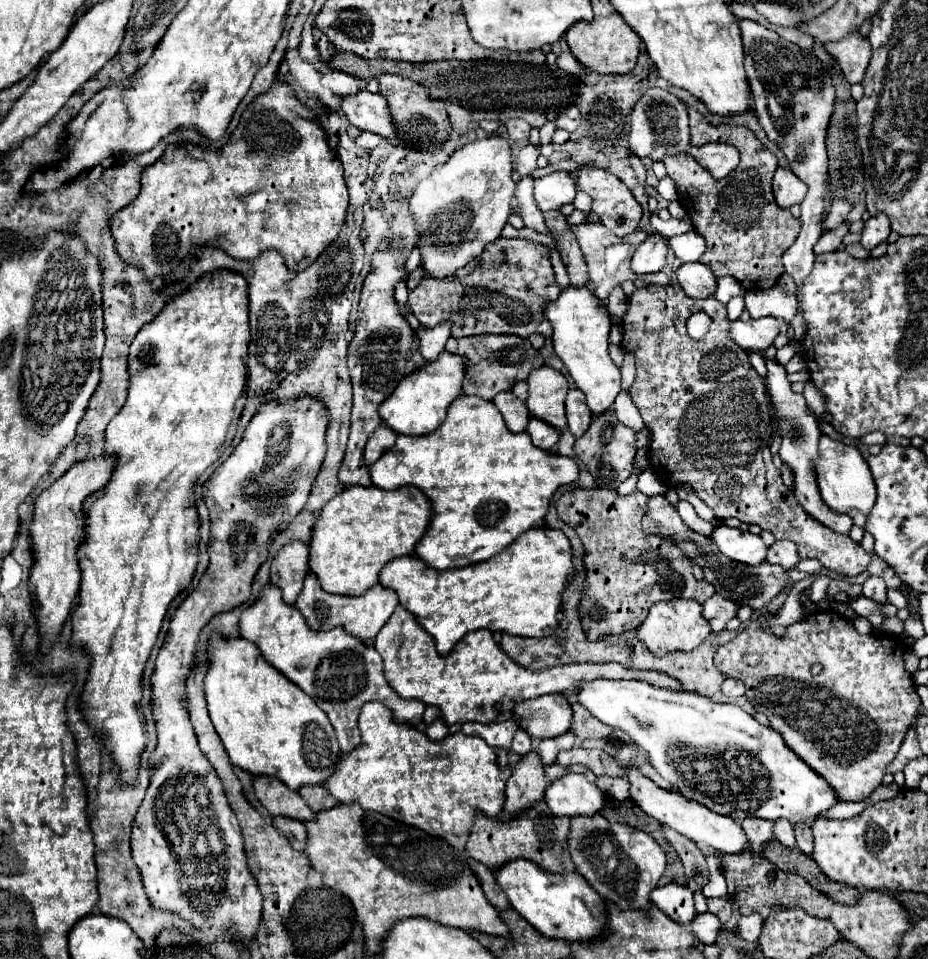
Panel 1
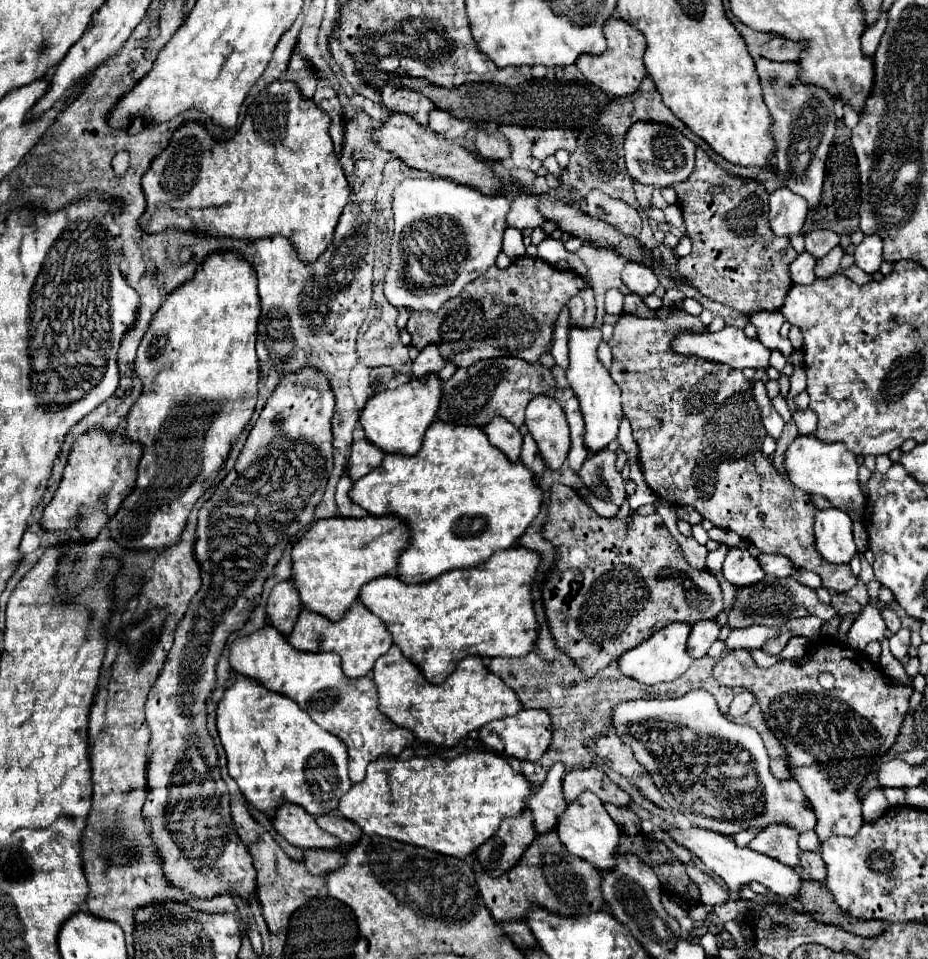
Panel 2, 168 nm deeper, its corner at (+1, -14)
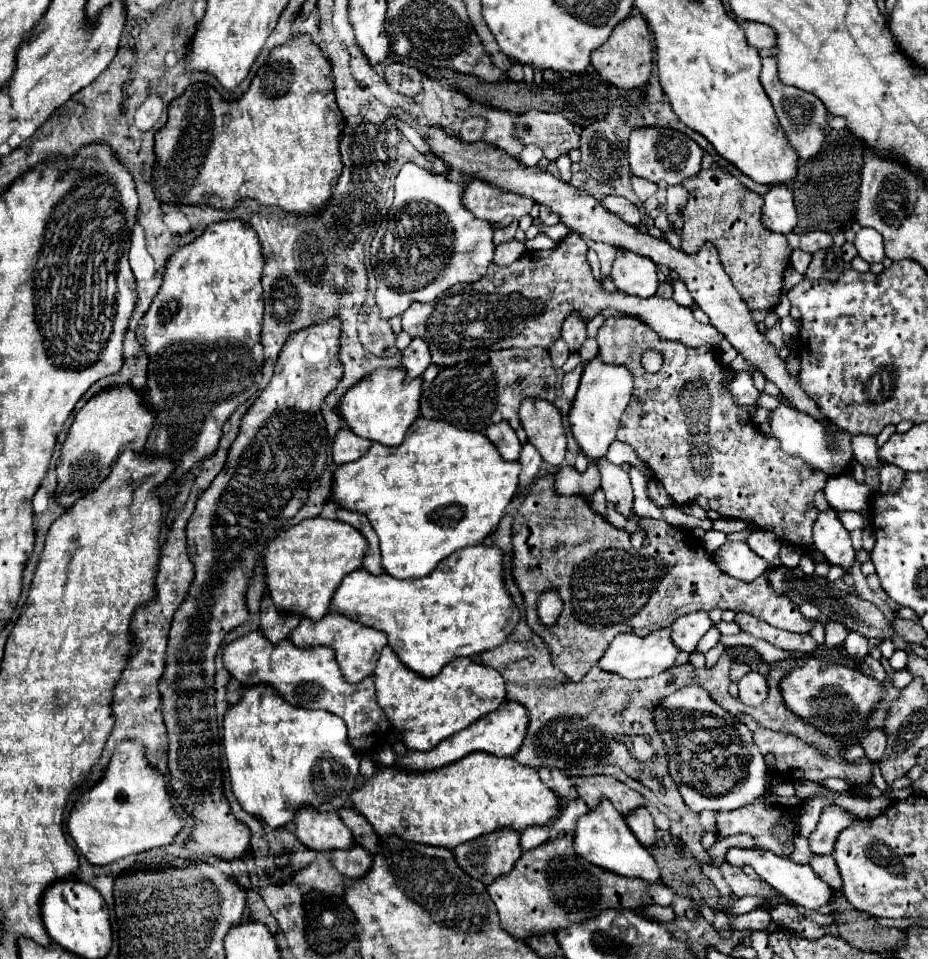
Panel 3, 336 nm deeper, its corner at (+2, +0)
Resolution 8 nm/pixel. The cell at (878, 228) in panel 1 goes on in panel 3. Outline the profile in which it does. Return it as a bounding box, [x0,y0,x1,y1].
[854,228,884,262]

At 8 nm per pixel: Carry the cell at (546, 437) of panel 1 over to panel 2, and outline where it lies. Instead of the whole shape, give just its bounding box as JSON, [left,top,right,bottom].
[521,436,545,476]

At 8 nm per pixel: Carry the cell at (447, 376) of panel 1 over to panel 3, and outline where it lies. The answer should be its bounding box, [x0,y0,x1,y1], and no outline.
[338,368,422,446]

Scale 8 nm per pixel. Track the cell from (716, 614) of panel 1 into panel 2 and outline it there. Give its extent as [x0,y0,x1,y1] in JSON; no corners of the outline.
[687,622,719,658]

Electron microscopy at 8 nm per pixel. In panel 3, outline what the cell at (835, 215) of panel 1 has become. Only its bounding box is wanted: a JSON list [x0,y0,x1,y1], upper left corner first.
[800,230,832,252]

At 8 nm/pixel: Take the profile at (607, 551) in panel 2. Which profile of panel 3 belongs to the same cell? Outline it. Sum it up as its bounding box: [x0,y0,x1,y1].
[514,474,812,680]

